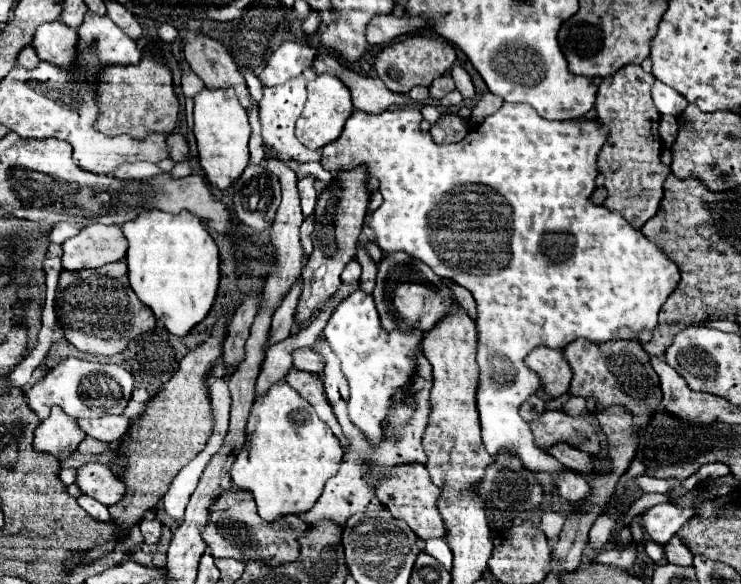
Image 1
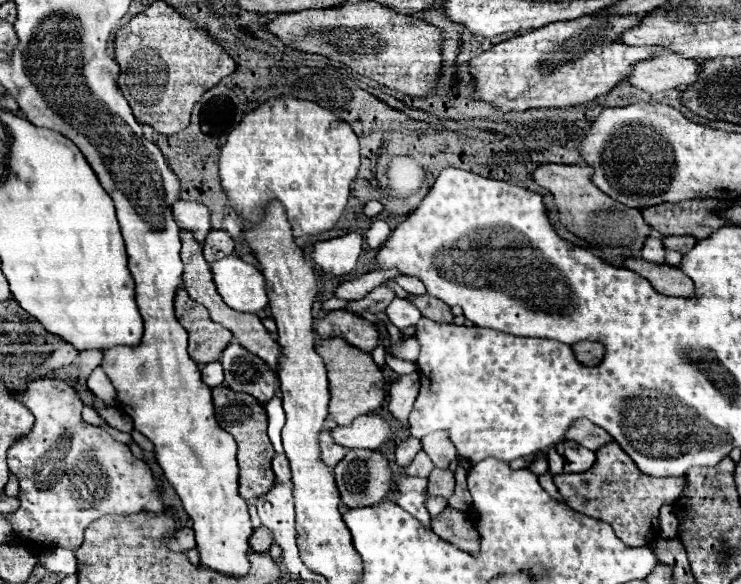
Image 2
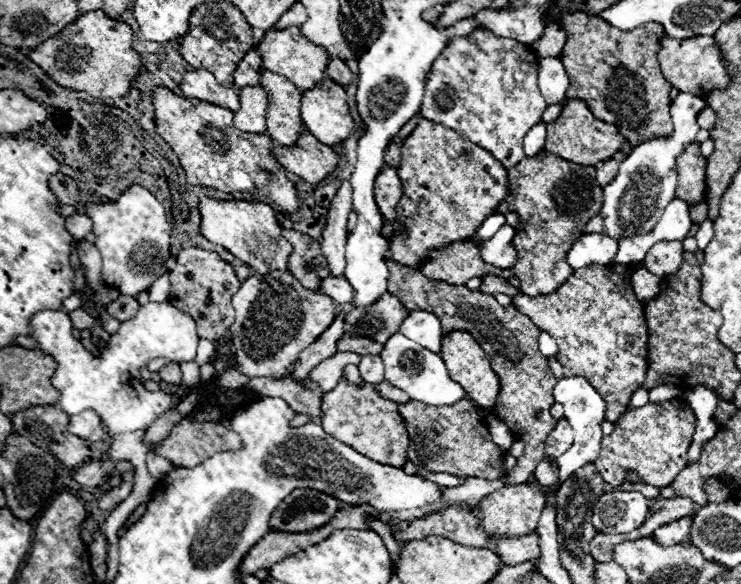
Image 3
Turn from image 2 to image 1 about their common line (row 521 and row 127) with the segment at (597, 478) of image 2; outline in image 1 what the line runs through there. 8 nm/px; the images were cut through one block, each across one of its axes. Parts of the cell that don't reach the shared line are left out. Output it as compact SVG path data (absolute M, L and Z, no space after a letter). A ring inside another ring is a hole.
M628 64L614 76L608 76L600 82L594 102L596 122L608 132L598 154L598 172L606 178L604 188L608 192L604 206L612 212L620 212L636 230L640 230L658 212L664 196L664 180L670 174L670 168L660 162L660 112L652 100L654 82L656 78L652 74L644 72L640 66Z

